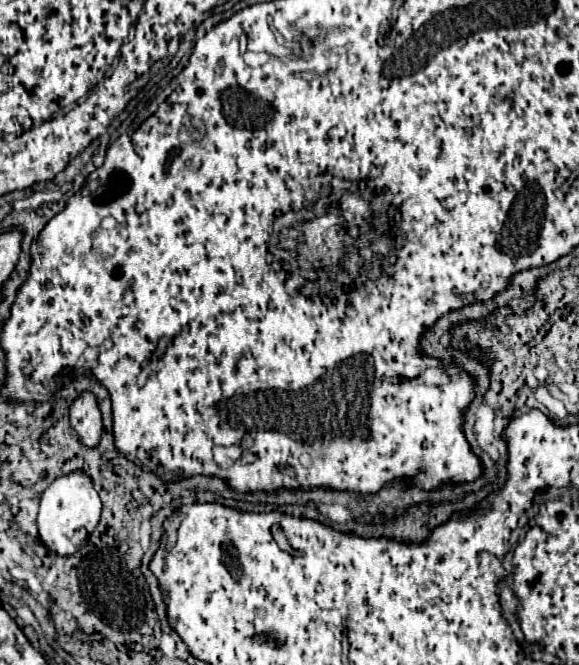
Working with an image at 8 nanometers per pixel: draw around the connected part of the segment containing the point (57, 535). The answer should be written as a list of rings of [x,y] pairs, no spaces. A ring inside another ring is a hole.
[[[73,469],[71,473],[57,477],[41,495],[41,507],[37,517],[39,537],[57,555],[71,555],[83,545],[83,541],[75,541],[77,533],[87,531],[89,535],[99,523],[101,509],[103,509],[103,503],[99,493],[93,487],[93,479],[85,471]]]

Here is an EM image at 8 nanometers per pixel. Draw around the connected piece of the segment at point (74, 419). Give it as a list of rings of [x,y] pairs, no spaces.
[[[83,391],[71,405],[71,427],[83,441],[83,445],[91,447],[99,443],[103,433],[101,411],[97,405],[97,395],[91,391]]]

